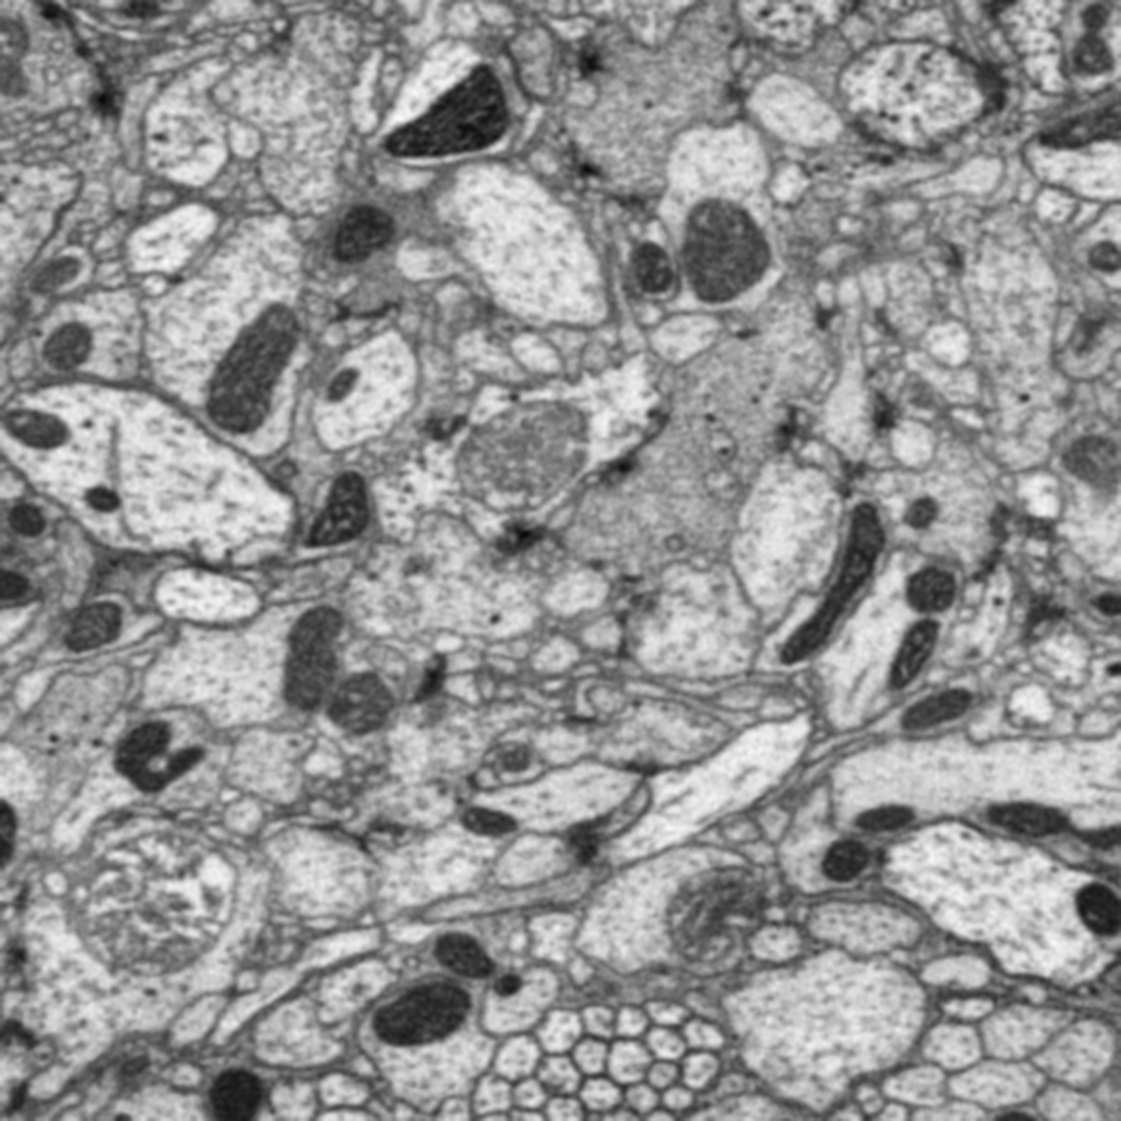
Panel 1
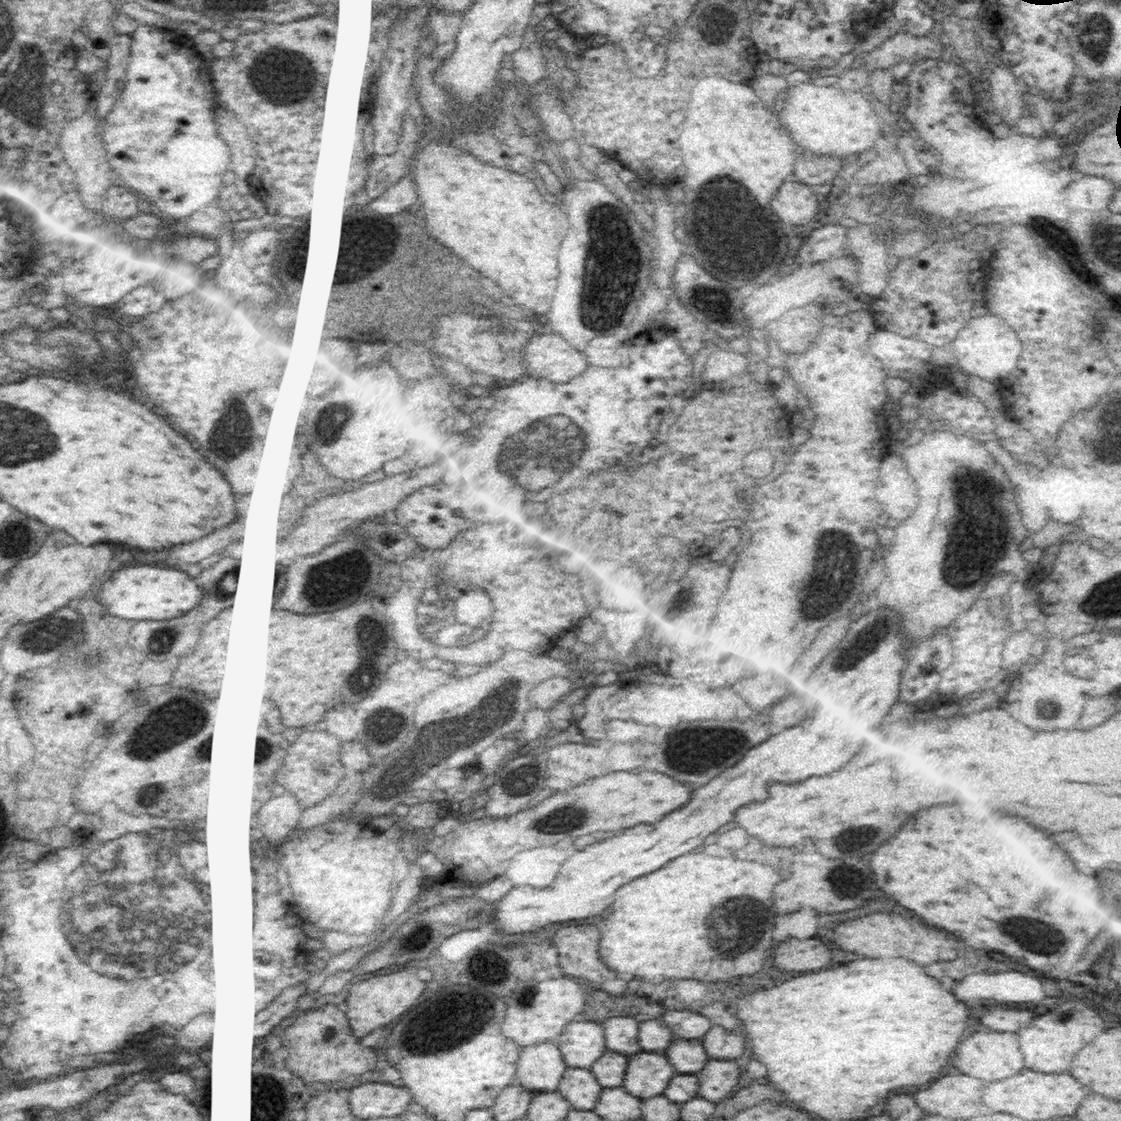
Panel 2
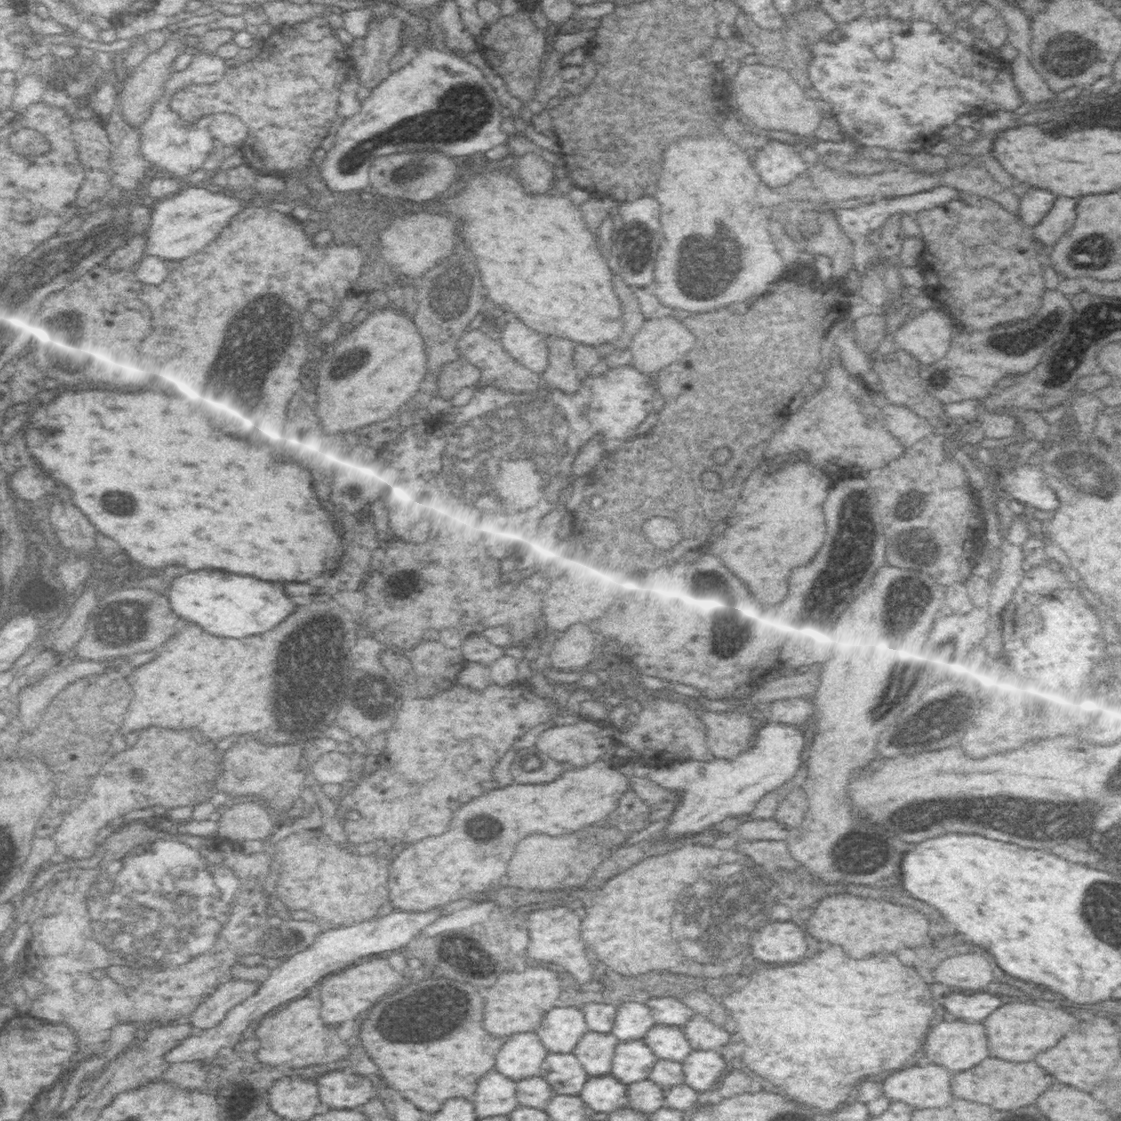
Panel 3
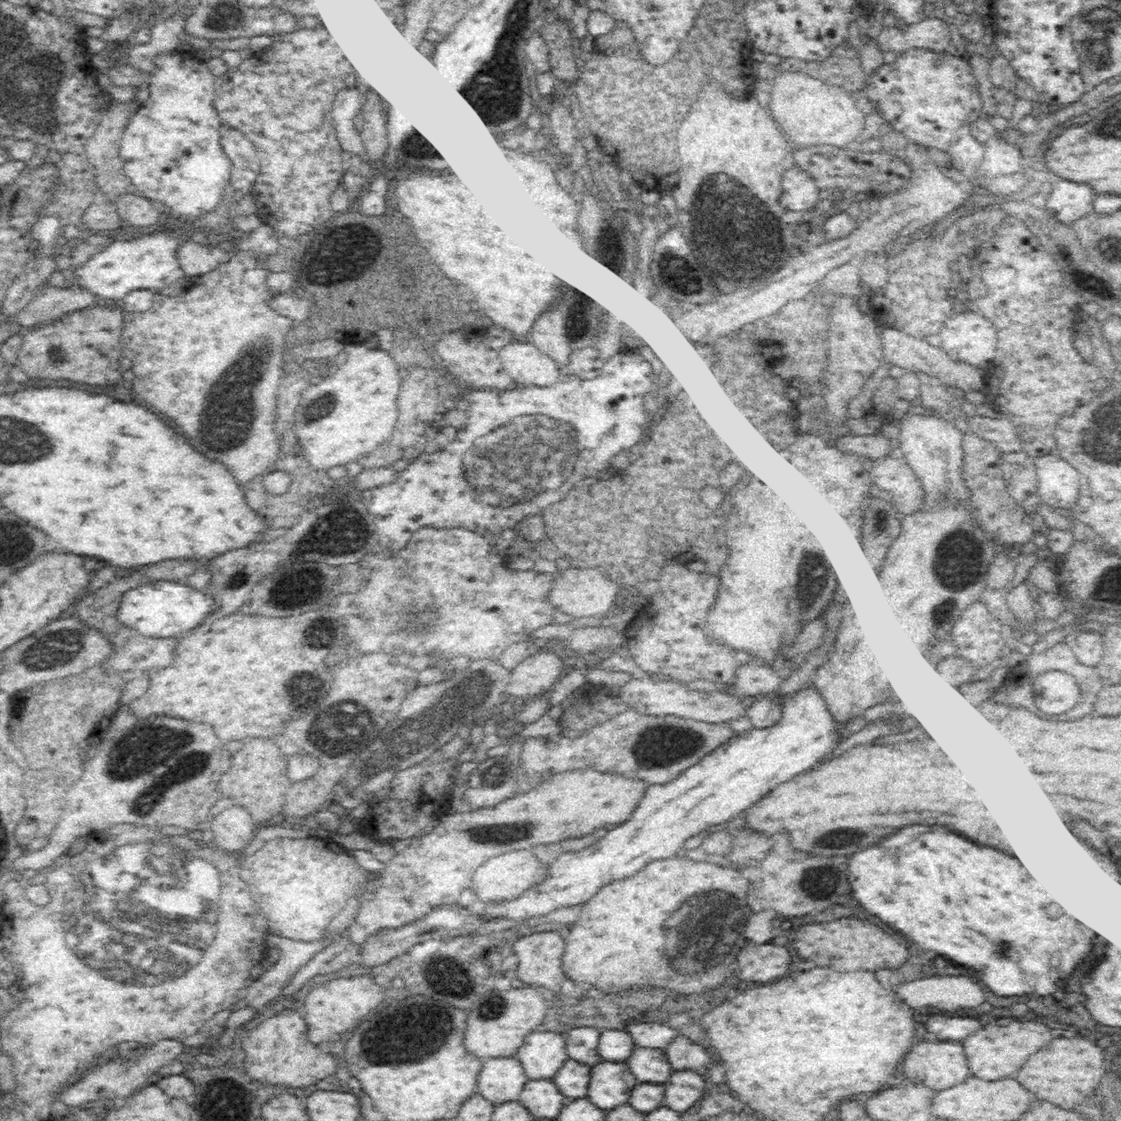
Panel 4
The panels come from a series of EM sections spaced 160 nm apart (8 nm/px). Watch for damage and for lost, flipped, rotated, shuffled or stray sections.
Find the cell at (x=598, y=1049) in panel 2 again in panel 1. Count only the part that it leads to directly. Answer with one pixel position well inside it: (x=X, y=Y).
(x=560, y=1030)

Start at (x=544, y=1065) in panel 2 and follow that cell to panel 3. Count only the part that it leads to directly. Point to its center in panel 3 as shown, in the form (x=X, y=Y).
(x=522, y=1055)

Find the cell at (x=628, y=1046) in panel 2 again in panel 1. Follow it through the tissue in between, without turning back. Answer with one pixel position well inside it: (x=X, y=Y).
(x=599, y=1020)

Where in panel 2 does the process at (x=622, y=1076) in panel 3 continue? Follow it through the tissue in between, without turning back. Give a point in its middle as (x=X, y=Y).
(x=647, y=1074)

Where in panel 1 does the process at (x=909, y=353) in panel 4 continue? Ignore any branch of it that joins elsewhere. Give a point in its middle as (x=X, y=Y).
(x=959, y=386)

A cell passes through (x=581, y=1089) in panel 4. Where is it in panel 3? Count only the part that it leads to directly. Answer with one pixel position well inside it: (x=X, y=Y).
(x=595, y=1052)

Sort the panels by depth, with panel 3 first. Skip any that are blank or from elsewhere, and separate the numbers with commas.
3, 1, 4, 2

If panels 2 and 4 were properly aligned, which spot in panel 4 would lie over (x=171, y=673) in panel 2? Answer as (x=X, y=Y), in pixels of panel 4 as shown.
(x=162, y=687)

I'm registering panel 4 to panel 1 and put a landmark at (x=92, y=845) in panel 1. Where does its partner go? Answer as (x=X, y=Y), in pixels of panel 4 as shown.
(x=77, y=858)

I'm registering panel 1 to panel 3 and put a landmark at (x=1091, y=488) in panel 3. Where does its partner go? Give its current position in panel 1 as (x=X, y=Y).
(x=1100, y=491)

